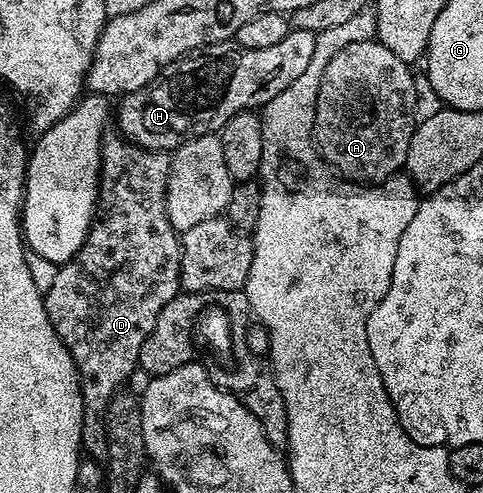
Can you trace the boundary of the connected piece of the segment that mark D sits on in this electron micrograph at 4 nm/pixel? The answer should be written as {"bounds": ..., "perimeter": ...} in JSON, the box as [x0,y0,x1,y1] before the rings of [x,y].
{"bounds":[43,132,181,459],"perimeter":[[[106,132],[101,139],[101,176],[97,186],[97,212],[93,218],[93,226],[89,229],[83,247],[79,247],[79,251],[73,258],[58,268],[55,283],[51,283],[51,287],[43,294],[47,315],[51,319],[51,327],[55,327],[59,339],[67,347],[67,351],[77,368],[77,378],[81,381],[83,415],[85,416],[85,425],[81,428],[81,448],[93,459],[104,459],[109,455],[107,451],[107,427],[105,426],[105,413],[109,409],[109,401],[124,386],[121,384],[133,372],[135,374],[138,372],[137,360],[139,359],[139,351],[143,351],[143,339],[147,339],[147,335],[151,335],[151,331],[155,327],[155,319],[159,319],[159,311],[163,311],[163,307],[167,307],[167,303],[171,303],[171,299],[177,296],[181,289],[181,238],[177,230],[173,228],[165,206],[169,163],[170,158],[164,152],[134,145],[133,142],[121,136],[120,132]]]}

